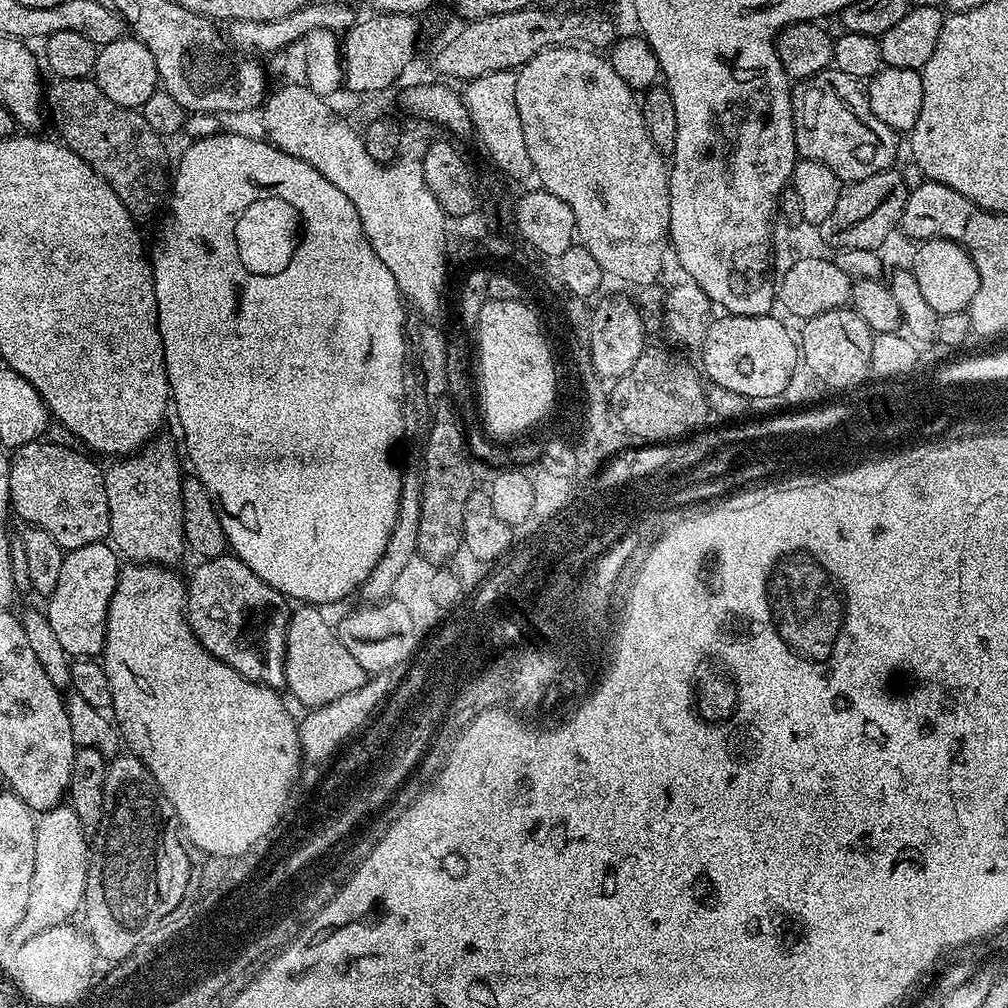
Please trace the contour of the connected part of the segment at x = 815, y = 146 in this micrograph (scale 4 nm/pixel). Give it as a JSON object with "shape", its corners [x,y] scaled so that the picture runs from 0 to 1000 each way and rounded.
{"shape":[[[828,65],[816,67],[812,73],[799,79],[789,80],[786,89],[786,120],[791,156],[821,165],[834,181],[861,177],[865,173],[884,168],[889,163],[891,133],[863,109],[858,84],[843,73],[835,73]]]}

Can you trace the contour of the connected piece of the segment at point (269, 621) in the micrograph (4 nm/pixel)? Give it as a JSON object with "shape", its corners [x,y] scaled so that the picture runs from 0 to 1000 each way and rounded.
{"shape":[[[232,550],[208,552],[199,555],[197,559],[198,561],[191,565],[190,572],[186,572],[185,575],[185,586],[187,588],[187,619],[192,625],[196,637],[208,650],[214,652],[215,655],[220,656],[221,659],[227,659],[232,665],[236,665],[236,669],[240,669],[254,678],[262,679],[266,683],[281,684],[284,679],[282,676],[282,654],[284,653],[284,633],[286,632],[286,617],[288,614],[287,596],[276,585],[272,585],[267,579],[260,577],[260,573],[256,573],[256,569],[252,569],[252,565],[248,565],[248,562],[244,562],[244,558],[240,558]]]}

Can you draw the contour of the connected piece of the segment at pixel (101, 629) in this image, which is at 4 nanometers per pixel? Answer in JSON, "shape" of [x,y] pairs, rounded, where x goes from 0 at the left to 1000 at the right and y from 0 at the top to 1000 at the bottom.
{"shape":[[[107,538],[72,544],[64,551],[58,581],[54,581],[54,589],[47,592],[46,606],[54,630],[67,652],[95,653],[102,648],[107,602],[120,563],[120,553]]]}

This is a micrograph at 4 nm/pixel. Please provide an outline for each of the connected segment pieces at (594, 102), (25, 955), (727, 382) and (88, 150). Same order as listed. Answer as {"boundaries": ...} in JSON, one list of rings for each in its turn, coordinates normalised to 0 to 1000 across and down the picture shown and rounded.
{"boundaries":[[[[561,46],[559,48],[543,48],[530,58],[522,61],[512,71],[512,104],[514,105],[514,117],[518,125],[518,134],[522,136],[522,149],[526,152],[528,171],[537,179],[539,189],[550,192],[569,208],[569,220],[571,221],[571,233],[574,241],[579,243],[589,256],[600,264],[607,275],[615,276],[620,283],[643,282],[659,266],[659,249],[665,246],[665,188],[663,188],[664,164],[660,156],[649,145],[645,133],[639,124],[639,112],[636,100],[632,92],[617,77],[613,77],[613,69],[609,69],[606,59],[599,60],[594,51],[584,50],[579,46]]],[[[70,916],[60,917],[42,927],[37,927],[22,938],[17,961],[19,973],[23,973],[23,981],[39,992],[48,992],[52,996],[71,992],[87,972],[88,957],[91,953],[91,931],[70,921]]],[[[725,312],[715,313],[715,317],[707,316],[699,331],[696,352],[702,356],[704,375],[714,379],[723,386],[731,385],[735,391],[757,393],[764,395],[774,391],[784,379],[788,371],[789,361],[792,358],[792,341],[782,330],[782,325],[774,317],[769,317],[769,313],[761,313],[728,313]]],[[[56,77],[51,81],[46,87],[46,111],[60,126],[62,142],[111,186],[132,215],[151,214],[158,206],[160,209],[169,190],[169,159],[167,163],[160,132],[151,128],[142,110],[109,101],[91,77]]]]}

